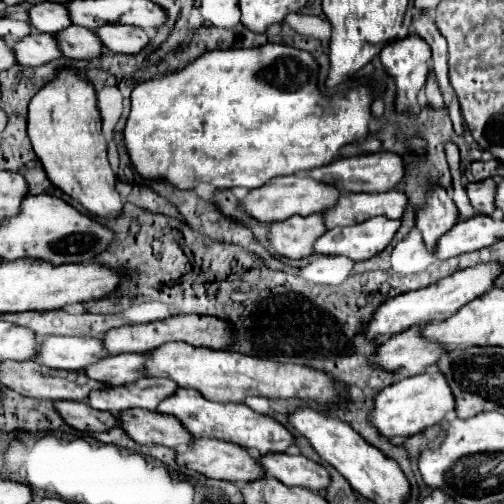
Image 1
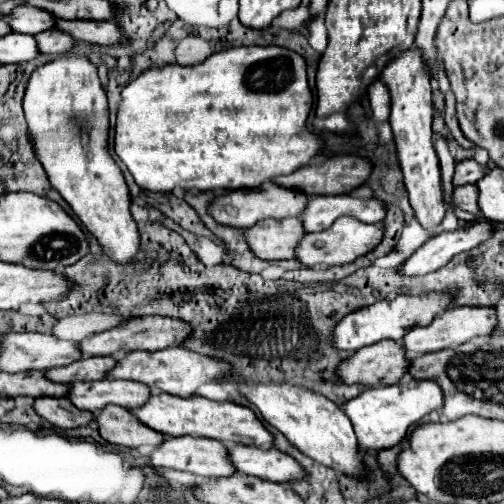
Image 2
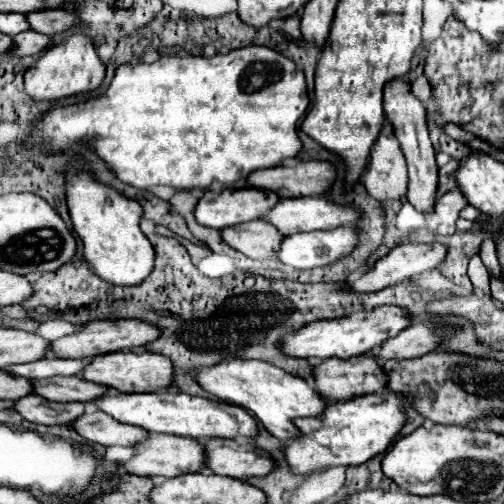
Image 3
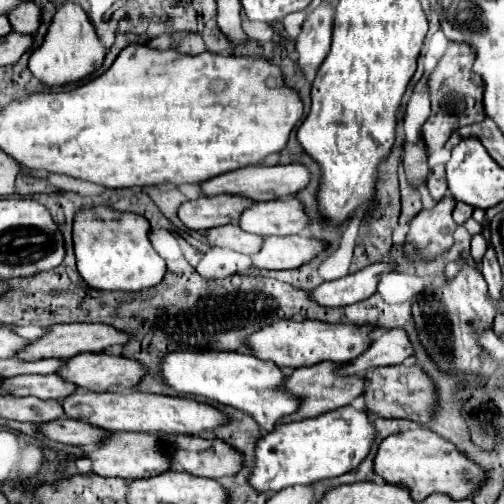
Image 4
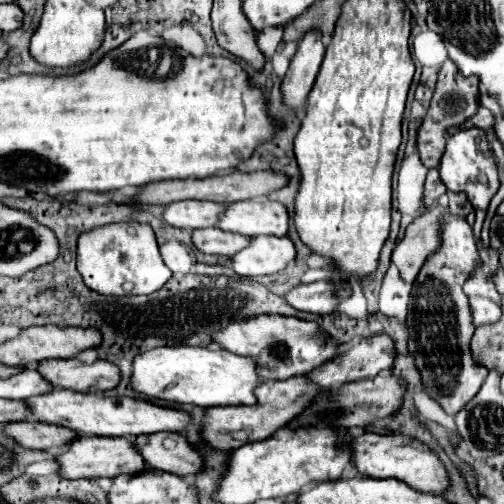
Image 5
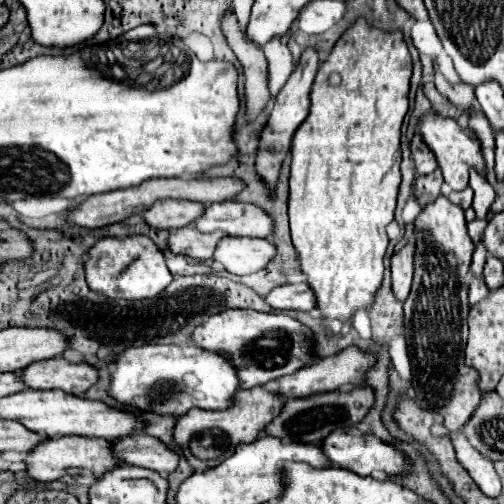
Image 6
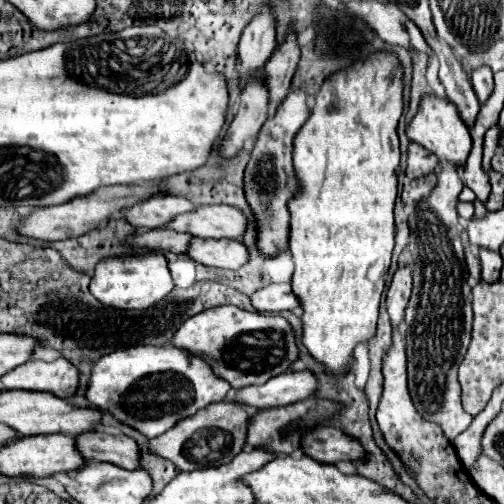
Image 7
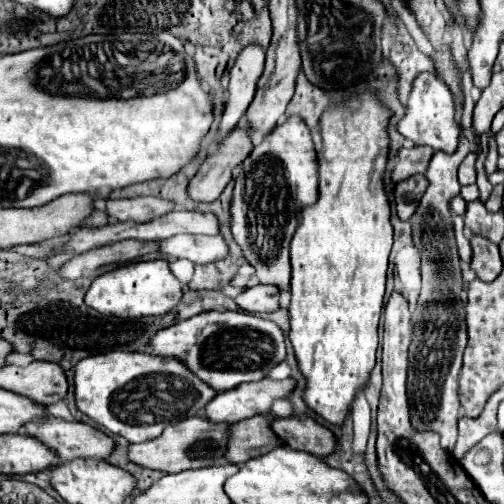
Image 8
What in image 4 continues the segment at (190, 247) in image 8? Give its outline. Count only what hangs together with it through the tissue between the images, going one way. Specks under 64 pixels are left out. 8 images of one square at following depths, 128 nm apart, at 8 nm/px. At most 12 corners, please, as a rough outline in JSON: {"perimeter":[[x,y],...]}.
{"perimeter":[[266,236],[252,268],[288,270],[324,248],[306,236]]}

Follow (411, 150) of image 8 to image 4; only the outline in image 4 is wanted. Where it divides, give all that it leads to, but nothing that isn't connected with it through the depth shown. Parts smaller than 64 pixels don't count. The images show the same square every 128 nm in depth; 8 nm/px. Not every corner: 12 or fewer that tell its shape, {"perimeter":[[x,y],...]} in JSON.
{"perimeter":[[448,44],[428,76],[426,152],[486,118],[474,50]]}

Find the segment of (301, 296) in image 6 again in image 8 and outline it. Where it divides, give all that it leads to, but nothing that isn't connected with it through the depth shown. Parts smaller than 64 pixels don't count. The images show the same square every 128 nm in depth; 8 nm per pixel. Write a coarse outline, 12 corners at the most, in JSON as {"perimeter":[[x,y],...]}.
{"perimeter":[[254,284],[234,298],[250,314],[278,310],[278,288]]}

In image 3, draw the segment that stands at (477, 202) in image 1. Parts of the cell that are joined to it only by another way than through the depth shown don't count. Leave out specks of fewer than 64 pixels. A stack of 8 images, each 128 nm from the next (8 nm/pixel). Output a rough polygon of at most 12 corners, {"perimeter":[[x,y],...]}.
{"perimeter":[[452,190],[426,214],[432,234],[454,234],[458,212],[466,206]]}

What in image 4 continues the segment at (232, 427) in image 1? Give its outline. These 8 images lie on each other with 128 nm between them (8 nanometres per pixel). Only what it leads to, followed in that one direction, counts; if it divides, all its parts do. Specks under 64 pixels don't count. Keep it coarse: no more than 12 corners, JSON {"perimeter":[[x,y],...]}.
{"perimeter":[[76,390],[64,414],[112,432],[200,434],[224,416],[190,398]]}

